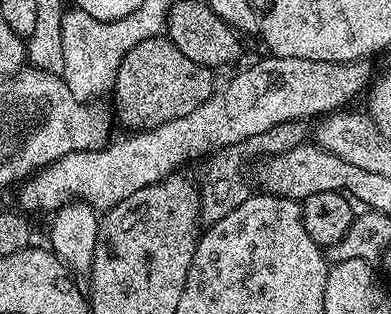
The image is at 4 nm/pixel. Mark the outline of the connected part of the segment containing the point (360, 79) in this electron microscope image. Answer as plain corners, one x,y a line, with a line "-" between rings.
273,55
269,59
261,59
241,71
229,87
214,90
211,98
203,101
195,113
187,113
187,117
175,117
175,121
167,121
155,129
126,134
126,139
110,142
100,151
76,151
59,157
59,161
50,163
37,174
20,184
17,199
26,212
58,211
67,203
80,201
88,203
98,212
104,213
110,207
119,205
119,201
127,201
131,193
139,193
139,189
147,189
147,185
155,185
174,173
180,172
188,159
200,160
222,147
230,147
236,143
247,141
247,137
255,137
255,133
267,133
267,129
275,129
275,125
286,123
292,119
309,121
312,115
323,117
328,113
344,108
361,90
364,92
374,78
372,62
369,59
356,59
354,63
331,63
329,61
307,61
299,57
279,57

